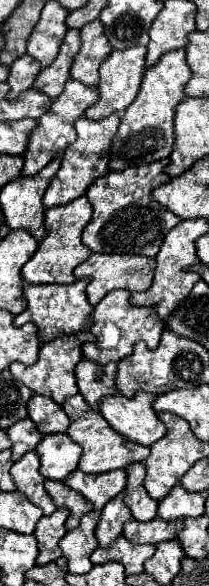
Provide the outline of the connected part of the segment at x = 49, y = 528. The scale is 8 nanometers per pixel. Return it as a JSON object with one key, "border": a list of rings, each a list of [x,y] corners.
{"border":[[[58,508],[54,514],[50,516],[42,516],[36,524],[36,530],[34,530],[34,536],[38,540],[38,558],[36,558],[36,564],[42,566],[42,564],[48,564],[48,562],[54,562],[62,556],[60,548],[58,548],[58,542],[60,538],[66,534],[66,528],[64,528],[64,522],[66,518],[70,516],[68,510],[64,508]]]}

